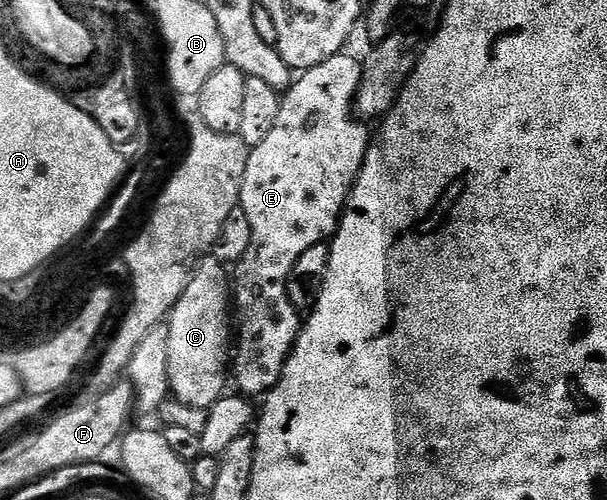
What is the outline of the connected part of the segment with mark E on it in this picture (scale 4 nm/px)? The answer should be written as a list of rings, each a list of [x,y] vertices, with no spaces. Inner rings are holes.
[[[344,51],[333,55],[333,59],[325,59],[325,63],[317,63],[317,67],[304,69],[292,80],[290,89],[286,90],[281,97],[281,112],[277,114],[277,123],[269,131],[269,136],[262,143],[250,146],[245,163],[245,175],[241,183],[241,195],[239,196],[238,208],[245,211],[249,218],[249,231],[251,232],[251,242],[249,251],[240,261],[233,265],[233,309],[237,314],[237,332],[233,337],[233,385],[236,385],[238,392],[243,395],[260,393],[266,395],[271,388],[279,381],[281,371],[285,367],[287,357],[293,351],[295,341],[299,337],[301,328],[301,313],[295,310],[295,305],[291,302],[292,290],[289,288],[289,278],[297,259],[301,259],[302,253],[309,251],[317,243],[327,241],[335,236],[335,231],[339,227],[339,221],[343,217],[343,210],[347,207],[347,197],[351,193],[351,188],[355,186],[355,179],[359,175],[359,168],[363,165],[363,160],[367,154],[367,146],[371,144],[372,134],[367,134],[367,129],[362,120],[357,116],[355,108],[355,96],[361,83],[363,66],[360,58],[350,57],[350,52]]]

